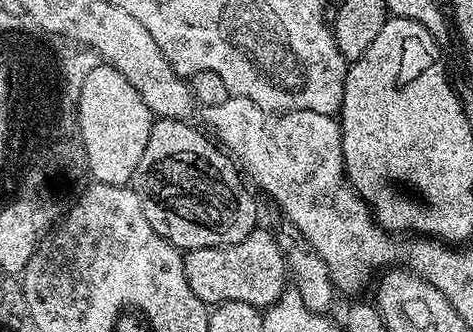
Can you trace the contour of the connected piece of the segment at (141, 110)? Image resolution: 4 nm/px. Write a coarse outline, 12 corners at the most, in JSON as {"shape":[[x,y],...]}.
{"shape":[[114,66],[77,89],[85,169],[132,184],[153,114]]}

